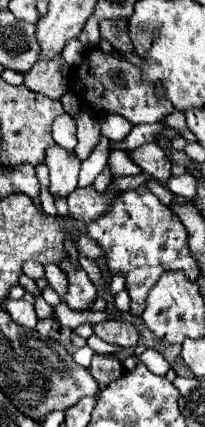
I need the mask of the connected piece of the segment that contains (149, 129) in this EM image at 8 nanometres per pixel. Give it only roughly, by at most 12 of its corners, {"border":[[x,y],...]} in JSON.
{"border":[[163,123],[133,126],[126,140],[110,142],[109,150],[129,151],[157,140]]}

